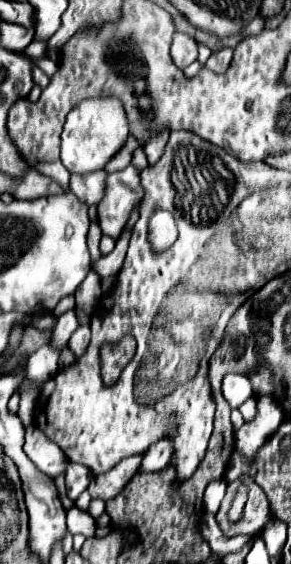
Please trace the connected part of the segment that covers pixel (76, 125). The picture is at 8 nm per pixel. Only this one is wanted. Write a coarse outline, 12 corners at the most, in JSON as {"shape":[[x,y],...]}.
{"shape":[[117,98],[75,106],[61,134],[69,172],[101,170],[125,144]]}

